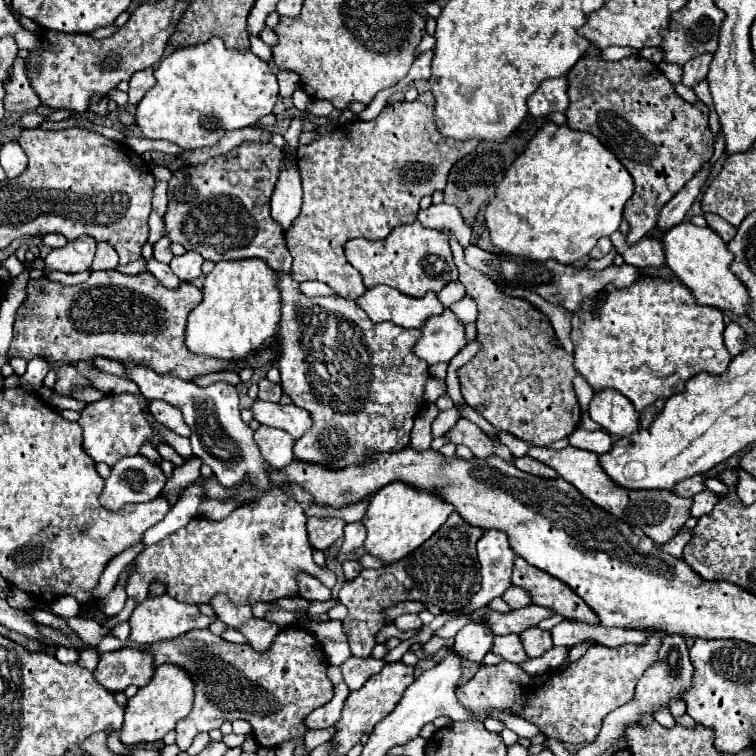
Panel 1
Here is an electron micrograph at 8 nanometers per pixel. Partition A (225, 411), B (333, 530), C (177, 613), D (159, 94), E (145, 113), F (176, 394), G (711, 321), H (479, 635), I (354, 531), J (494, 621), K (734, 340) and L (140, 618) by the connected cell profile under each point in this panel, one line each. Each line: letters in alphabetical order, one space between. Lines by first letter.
A F
B
C L
D E
G
H
I
J
K

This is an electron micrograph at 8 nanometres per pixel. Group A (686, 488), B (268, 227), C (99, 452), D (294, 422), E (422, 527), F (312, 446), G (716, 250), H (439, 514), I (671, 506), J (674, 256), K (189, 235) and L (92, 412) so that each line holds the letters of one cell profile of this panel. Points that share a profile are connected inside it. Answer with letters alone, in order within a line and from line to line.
A
B K
C L
D
E H
F
G J
I

